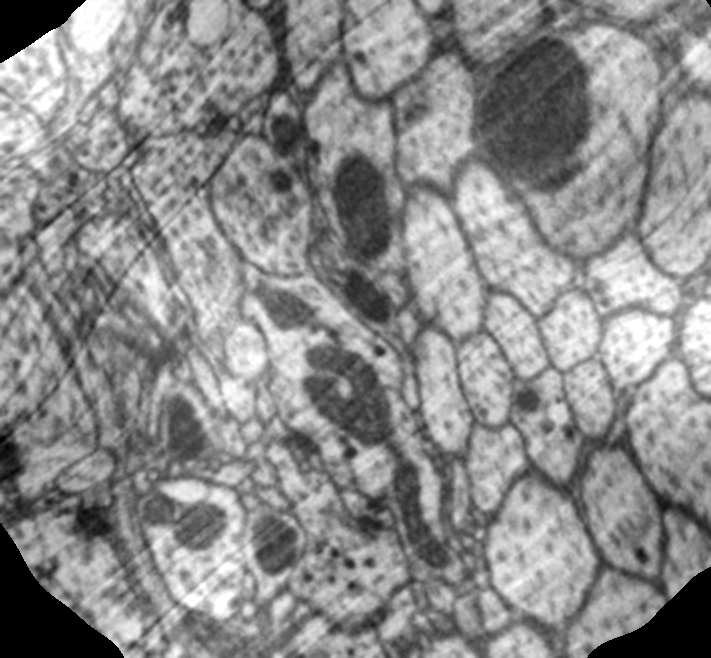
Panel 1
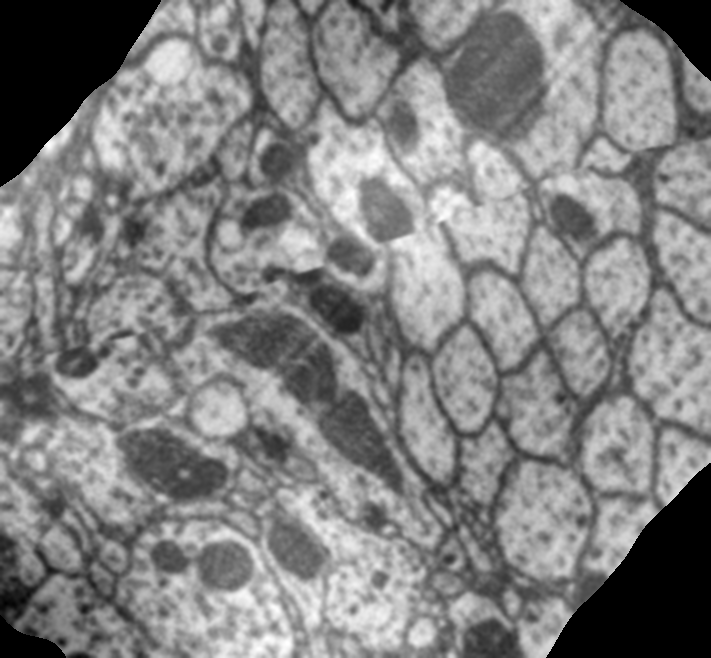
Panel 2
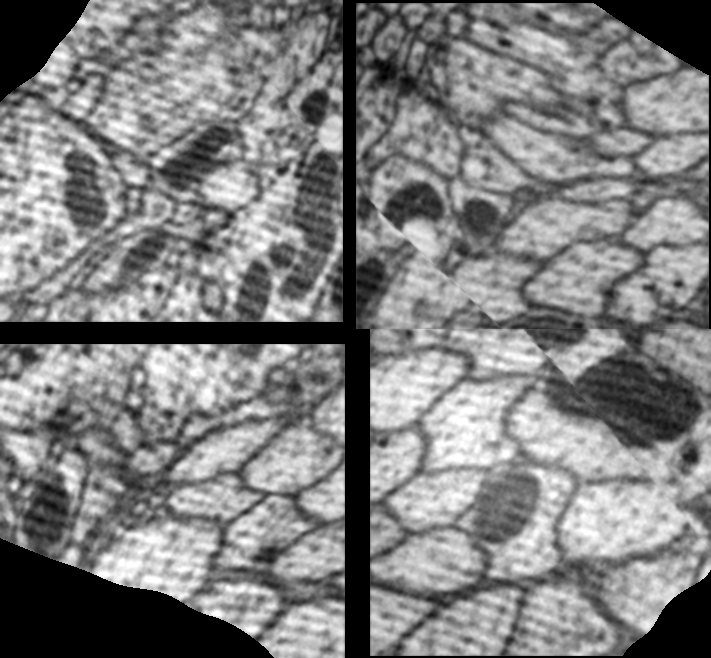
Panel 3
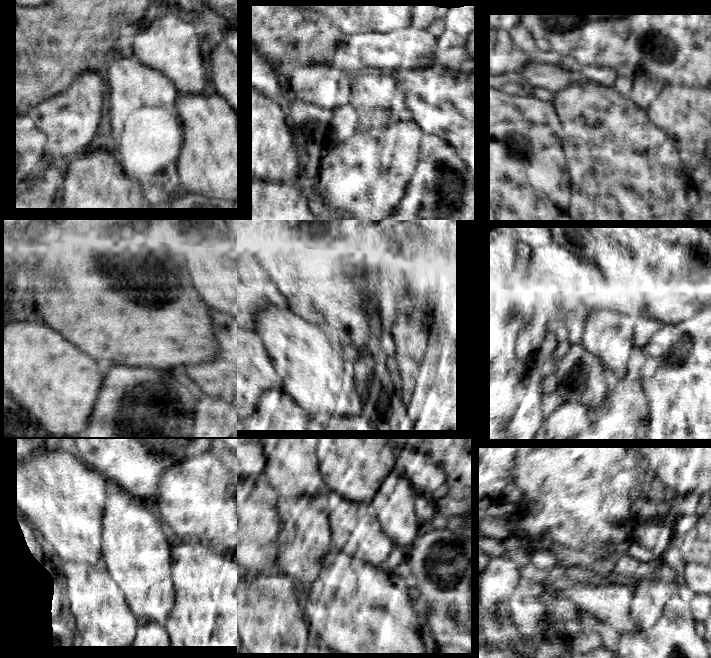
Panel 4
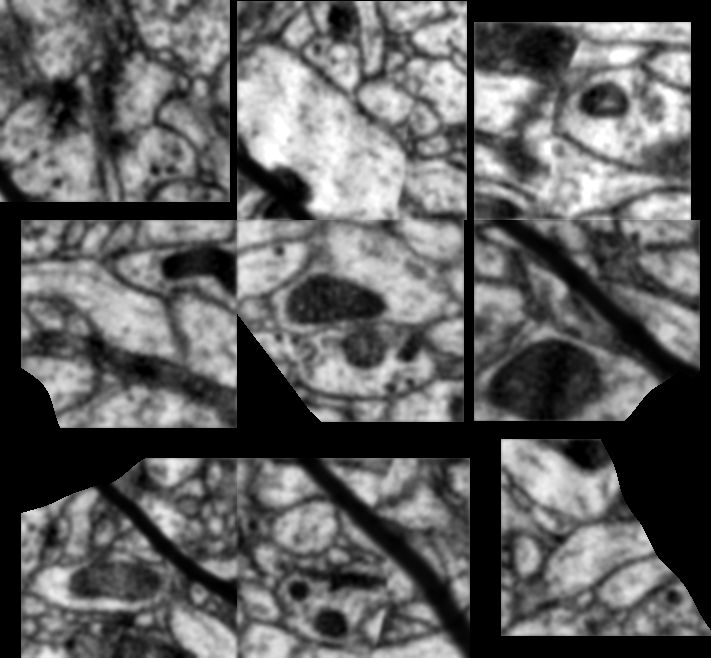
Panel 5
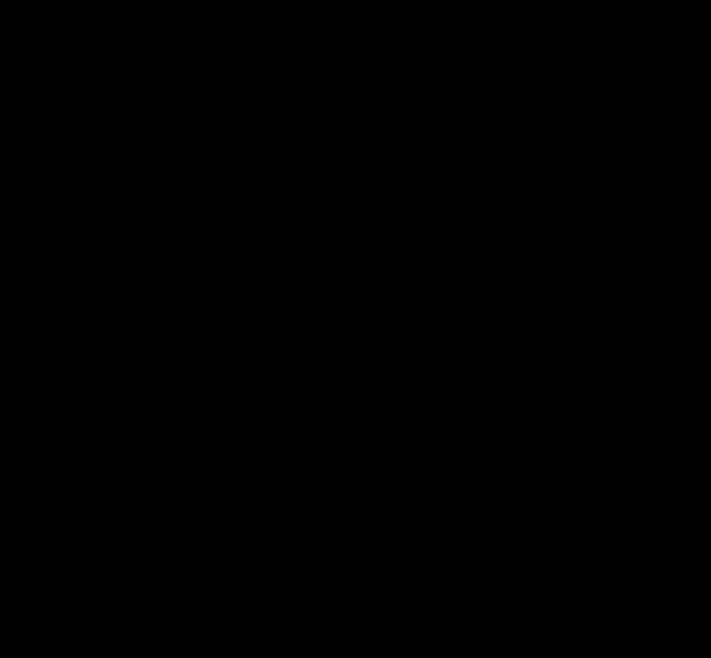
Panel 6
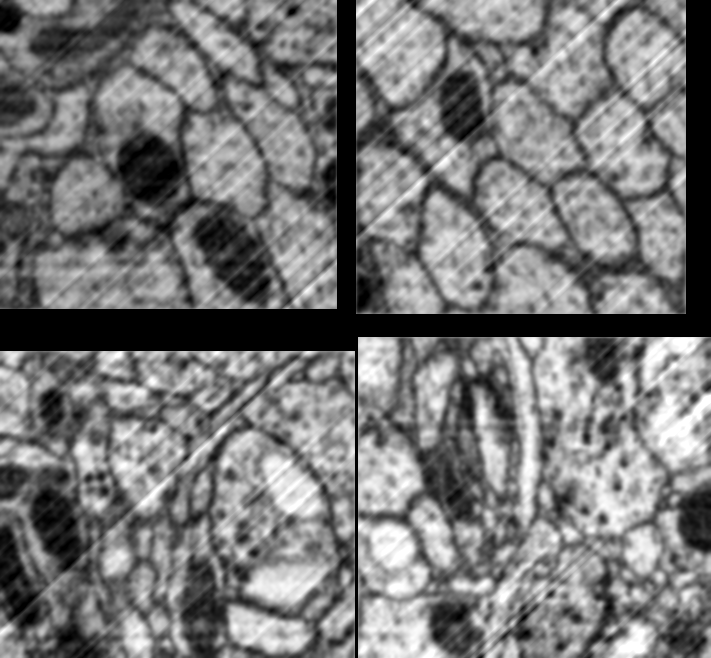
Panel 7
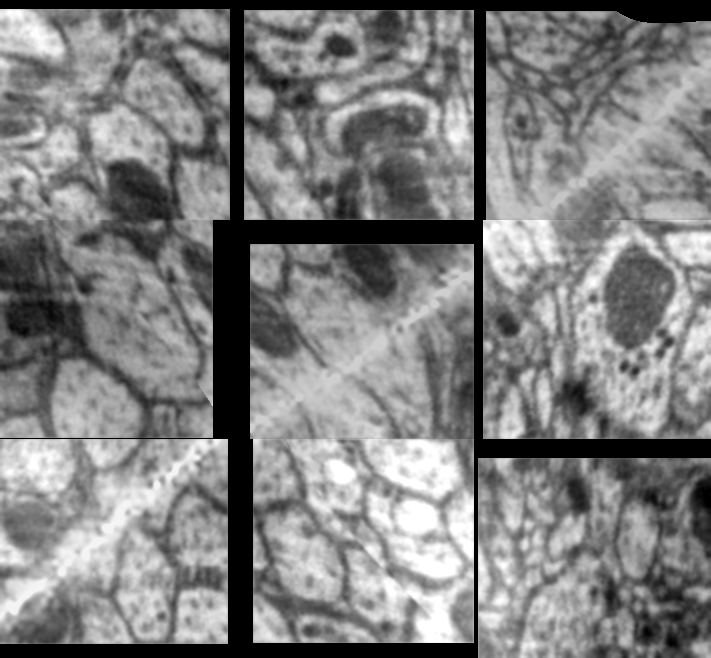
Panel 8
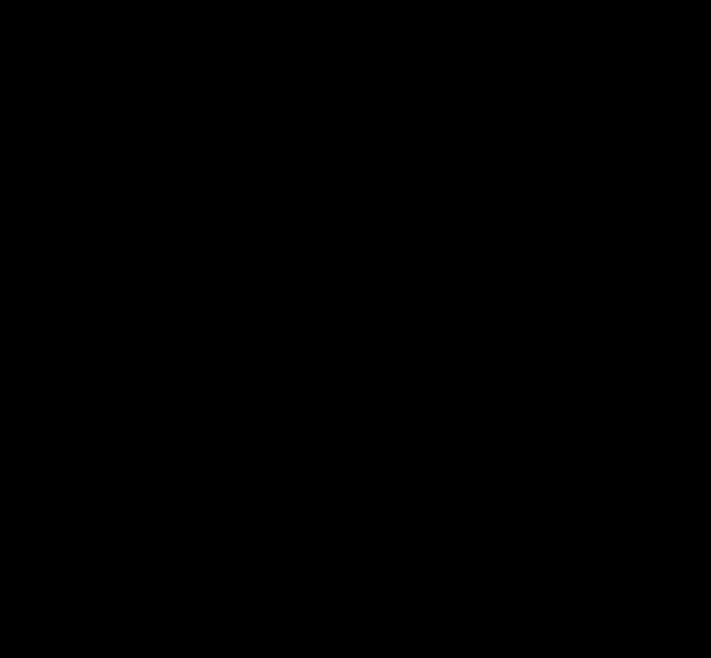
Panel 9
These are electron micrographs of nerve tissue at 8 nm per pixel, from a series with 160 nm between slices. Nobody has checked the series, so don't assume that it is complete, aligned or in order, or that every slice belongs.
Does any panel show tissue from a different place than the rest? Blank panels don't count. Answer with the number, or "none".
5

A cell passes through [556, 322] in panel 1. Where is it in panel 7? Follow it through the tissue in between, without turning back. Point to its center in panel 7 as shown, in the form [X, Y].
[529, 133]

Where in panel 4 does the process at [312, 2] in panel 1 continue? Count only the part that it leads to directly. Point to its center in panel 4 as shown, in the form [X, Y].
[261, 132]

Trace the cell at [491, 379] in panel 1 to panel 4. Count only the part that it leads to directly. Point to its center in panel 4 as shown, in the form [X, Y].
[355, 462]

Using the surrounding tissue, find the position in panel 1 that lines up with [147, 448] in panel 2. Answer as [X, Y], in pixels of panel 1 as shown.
[174, 397]

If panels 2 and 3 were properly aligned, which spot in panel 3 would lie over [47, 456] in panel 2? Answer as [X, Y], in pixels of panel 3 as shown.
[186, 71]

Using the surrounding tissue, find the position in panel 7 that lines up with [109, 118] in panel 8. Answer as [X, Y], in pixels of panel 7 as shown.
[131, 94]

